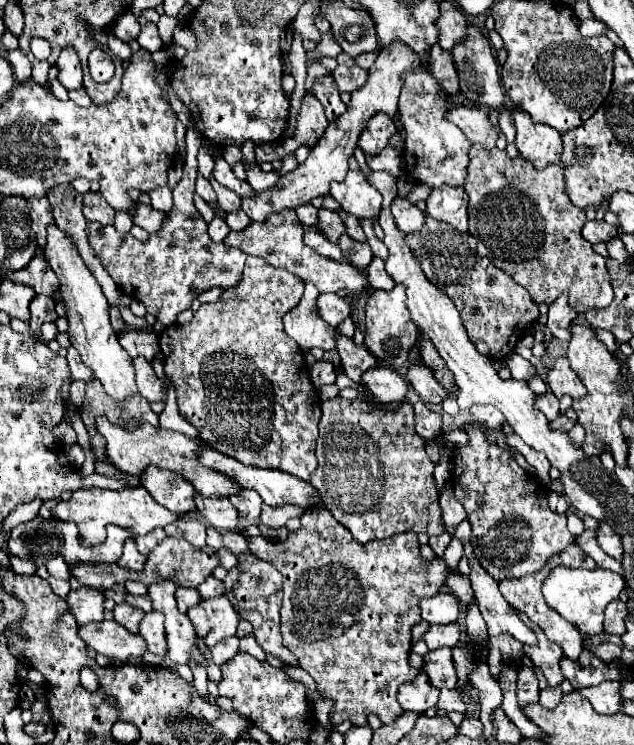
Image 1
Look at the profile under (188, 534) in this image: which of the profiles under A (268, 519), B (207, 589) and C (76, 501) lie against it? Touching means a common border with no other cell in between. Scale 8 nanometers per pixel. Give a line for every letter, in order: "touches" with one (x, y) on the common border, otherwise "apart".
A: apart
B: apart
C: touches (169, 523)

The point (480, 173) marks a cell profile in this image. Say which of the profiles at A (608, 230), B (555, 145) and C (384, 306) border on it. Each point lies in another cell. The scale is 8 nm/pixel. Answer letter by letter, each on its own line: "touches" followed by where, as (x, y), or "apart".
A: touches (583, 236)
B: touches (535, 166)
C: apart

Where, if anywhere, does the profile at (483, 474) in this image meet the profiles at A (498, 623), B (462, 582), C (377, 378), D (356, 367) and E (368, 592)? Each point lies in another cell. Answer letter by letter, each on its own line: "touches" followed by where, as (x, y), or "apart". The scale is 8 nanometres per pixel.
A: touches (475, 554)
B: apart
C: apart
D: apart
E: apart

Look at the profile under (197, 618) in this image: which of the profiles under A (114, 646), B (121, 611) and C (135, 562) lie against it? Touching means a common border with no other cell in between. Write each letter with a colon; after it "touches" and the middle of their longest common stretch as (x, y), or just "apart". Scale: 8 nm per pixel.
A: apart
B: apart
C: apart

